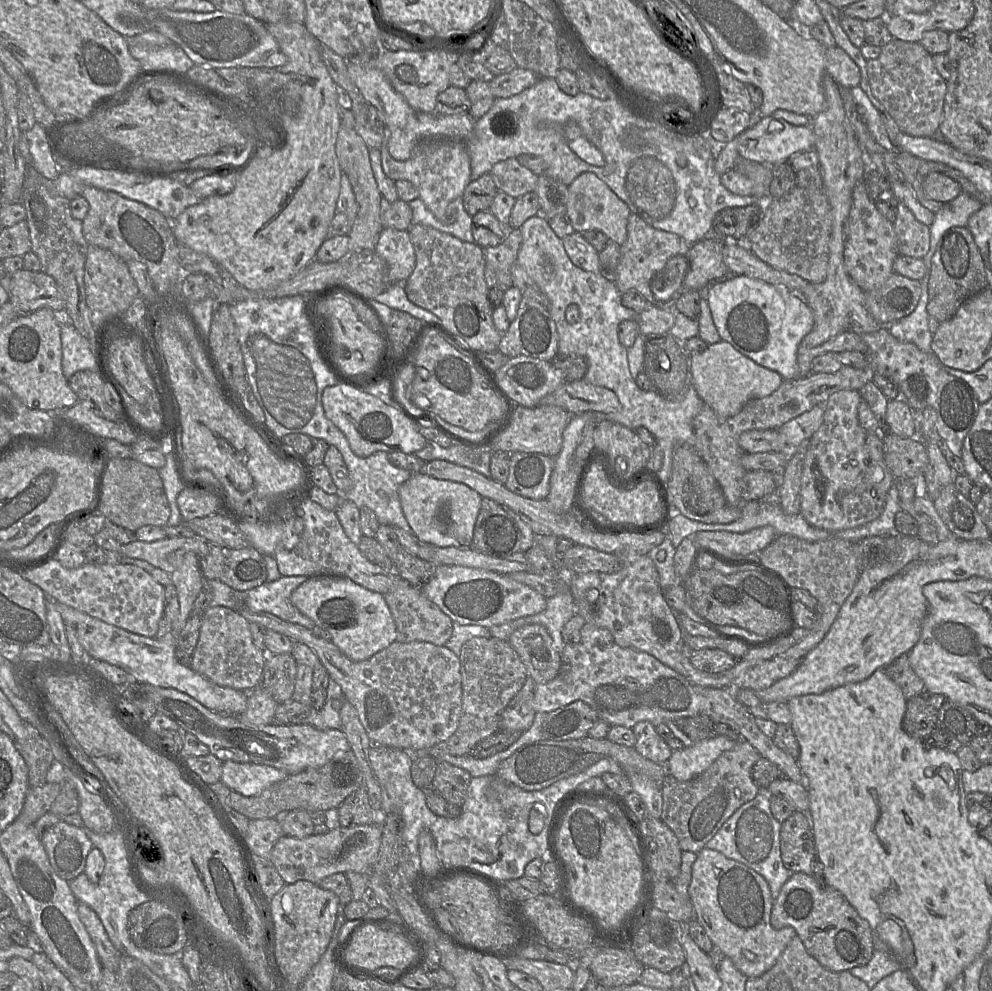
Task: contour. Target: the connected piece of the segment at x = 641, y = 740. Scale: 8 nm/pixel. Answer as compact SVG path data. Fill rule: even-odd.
M638 722L632 731L636 738L635 750L644 758L661 765L669 761L672 750L656 732L650 722Z

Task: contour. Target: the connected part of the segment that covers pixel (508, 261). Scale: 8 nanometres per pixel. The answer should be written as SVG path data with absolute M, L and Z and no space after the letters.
M510 229L507 238L502 244L483 248L486 265L493 269L497 281L507 288L513 286L511 267L517 261L521 243L520 229Z

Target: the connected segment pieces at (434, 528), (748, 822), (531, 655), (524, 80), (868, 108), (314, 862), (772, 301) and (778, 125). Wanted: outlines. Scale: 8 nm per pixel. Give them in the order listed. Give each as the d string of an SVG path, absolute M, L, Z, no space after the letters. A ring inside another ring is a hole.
M412 473L398 489L403 513L413 534L423 542L437 547L472 547L474 527L482 497L463 483L440 480L423 473Z
M761 791L753 800L738 808L705 847L719 851L727 858L738 861L762 875L769 885L773 900L775 900L783 884L794 872L787 869L782 862L781 823L774 818L771 812L770 797L765 791Z
M524 625L511 634L508 642L536 684L545 684L557 676L561 654L553 648L553 640L544 626Z
M516 67L509 73L495 76L488 84L494 98L517 95L537 83L539 77L531 70Z
M859 86L851 88L850 91L857 105L859 116L866 123L873 139L886 150L893 150L895 146L890 141L886 128L879 116L879 113L874 108L867 95Z
M376 824L335 826L326 834L312 834L305 838L284 835L272 848L270 861L285 884L293 884L299 880L318 884L327 876L350 871L368 874L377 859L381 837L382 829Z
M728 275L709 285L708 304L716 329L723 341L729 342L758 365L778 372L785 381L799 377L798 347L814 325L813 312L799 294L759 279L743 275Z
M772 116L763 117L738 137L739 156L761 164L779 164L789 162L793 155L814 149L815 137L809 126L795 126Z

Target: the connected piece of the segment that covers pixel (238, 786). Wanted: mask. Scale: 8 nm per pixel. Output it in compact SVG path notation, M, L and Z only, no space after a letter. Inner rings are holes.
M227 760L223 762L220 781L230 790L250 797L288 776L286 771L272 766Z

